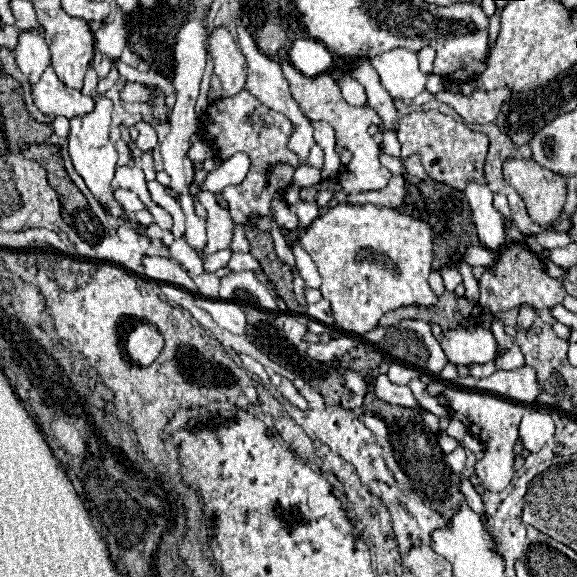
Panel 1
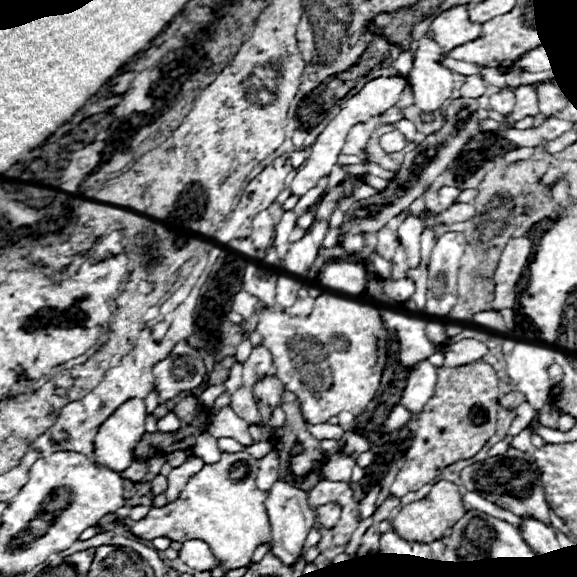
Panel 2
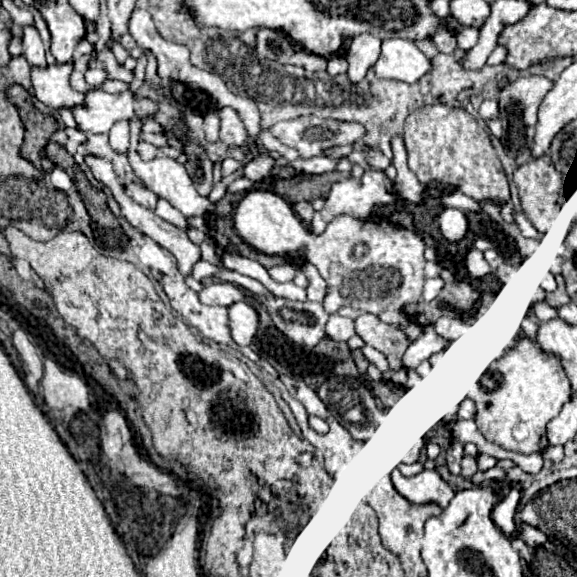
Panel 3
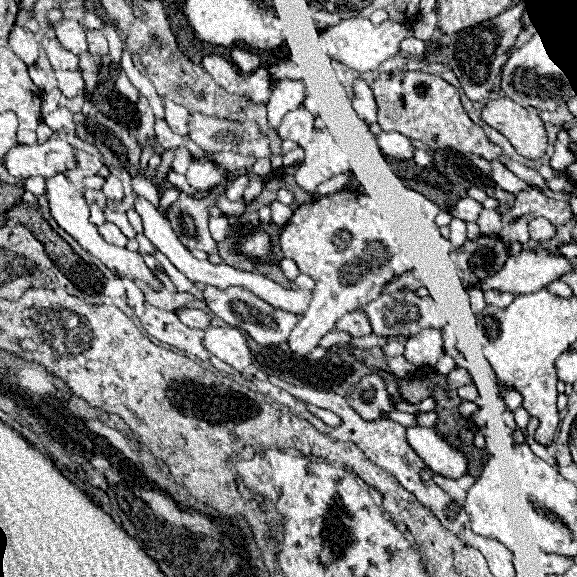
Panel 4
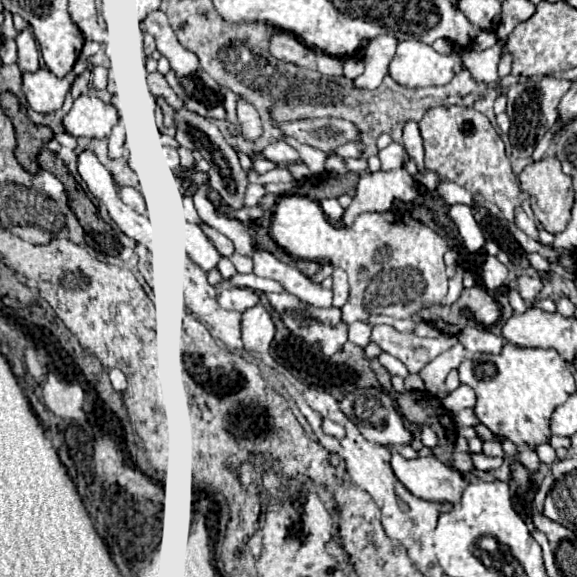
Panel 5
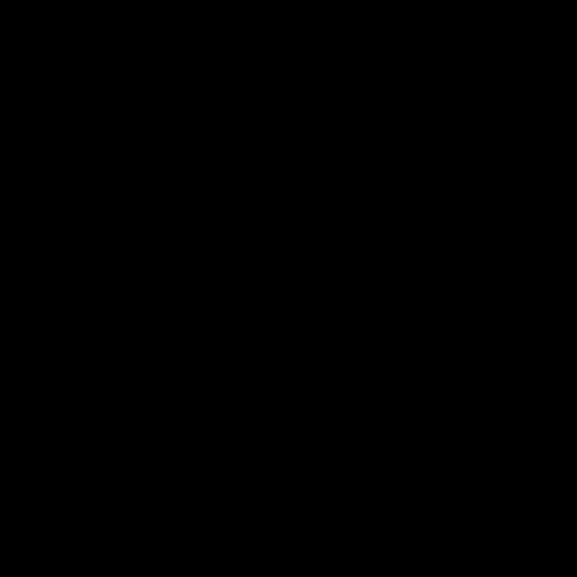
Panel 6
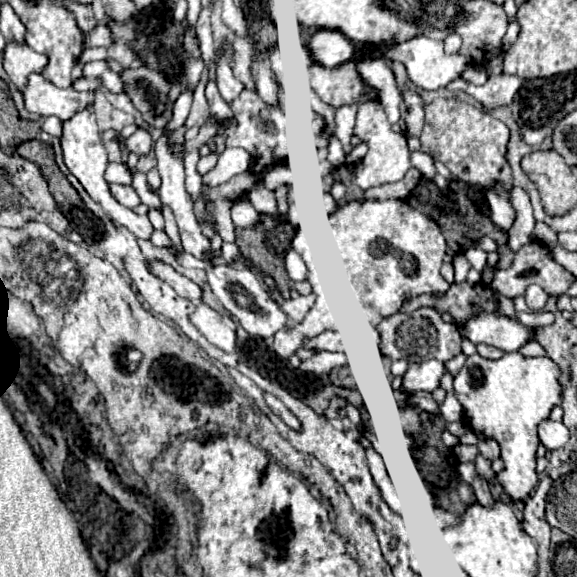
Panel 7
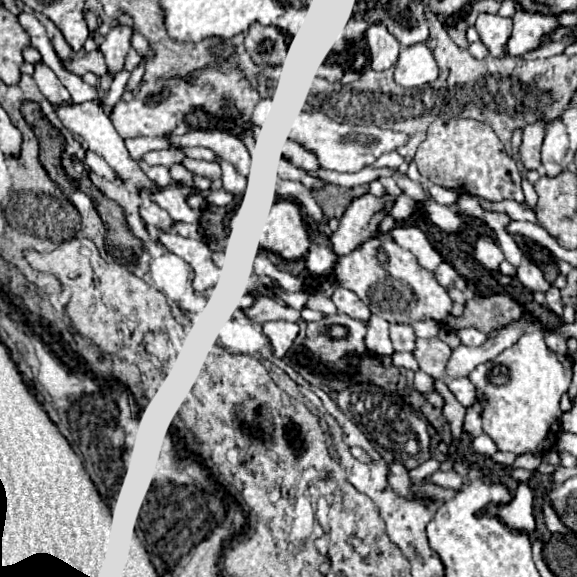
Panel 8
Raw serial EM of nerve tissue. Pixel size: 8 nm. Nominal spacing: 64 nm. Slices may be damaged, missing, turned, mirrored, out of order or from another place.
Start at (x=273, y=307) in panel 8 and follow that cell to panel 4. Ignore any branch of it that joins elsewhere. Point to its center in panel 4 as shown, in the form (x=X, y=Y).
(x=193, y=318)

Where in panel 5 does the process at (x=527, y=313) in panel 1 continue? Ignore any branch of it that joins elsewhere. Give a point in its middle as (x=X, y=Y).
(x=529, y=287)

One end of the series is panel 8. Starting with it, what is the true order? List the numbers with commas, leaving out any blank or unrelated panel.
8, 3, 5, 2, 4, 7, 1

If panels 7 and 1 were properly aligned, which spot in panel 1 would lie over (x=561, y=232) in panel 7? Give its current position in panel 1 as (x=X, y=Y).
(x=548, y=245)

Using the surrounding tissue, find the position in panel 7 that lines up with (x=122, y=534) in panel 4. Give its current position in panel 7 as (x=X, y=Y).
(x=56, y=489)

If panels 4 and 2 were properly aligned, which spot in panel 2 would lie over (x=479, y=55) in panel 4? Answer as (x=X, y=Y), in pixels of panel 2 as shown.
(x=510, y=484)

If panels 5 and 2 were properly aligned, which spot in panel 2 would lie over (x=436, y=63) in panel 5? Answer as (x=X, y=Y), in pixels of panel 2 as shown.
(x=538, y=371)

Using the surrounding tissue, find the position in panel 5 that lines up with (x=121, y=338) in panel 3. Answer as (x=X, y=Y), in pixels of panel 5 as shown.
(x=124, y=346)

